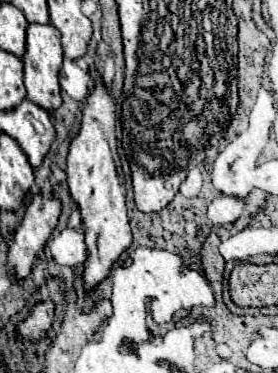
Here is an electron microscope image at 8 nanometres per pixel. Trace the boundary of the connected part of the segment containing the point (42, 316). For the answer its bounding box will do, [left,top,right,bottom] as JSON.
[17,303,53,339]

